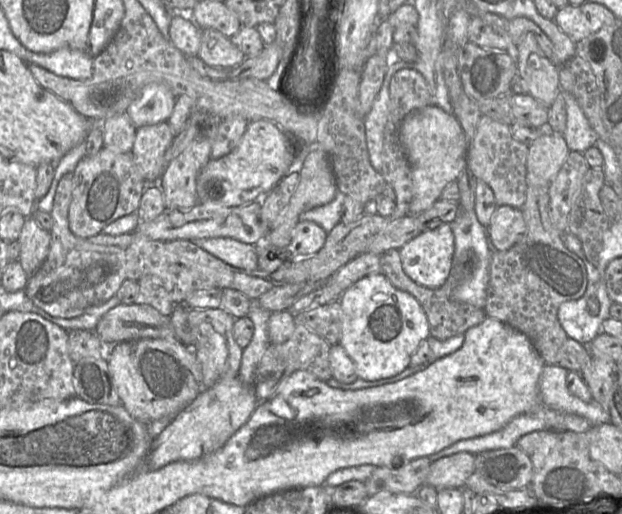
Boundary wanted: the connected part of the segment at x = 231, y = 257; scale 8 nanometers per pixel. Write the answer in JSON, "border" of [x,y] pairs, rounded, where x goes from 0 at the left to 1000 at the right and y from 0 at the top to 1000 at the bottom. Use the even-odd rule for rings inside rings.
{"border":[[[330,463],[304,467],[363,514],[397,531],[415,525],[412,477],[400,477],[370,463]]]}

